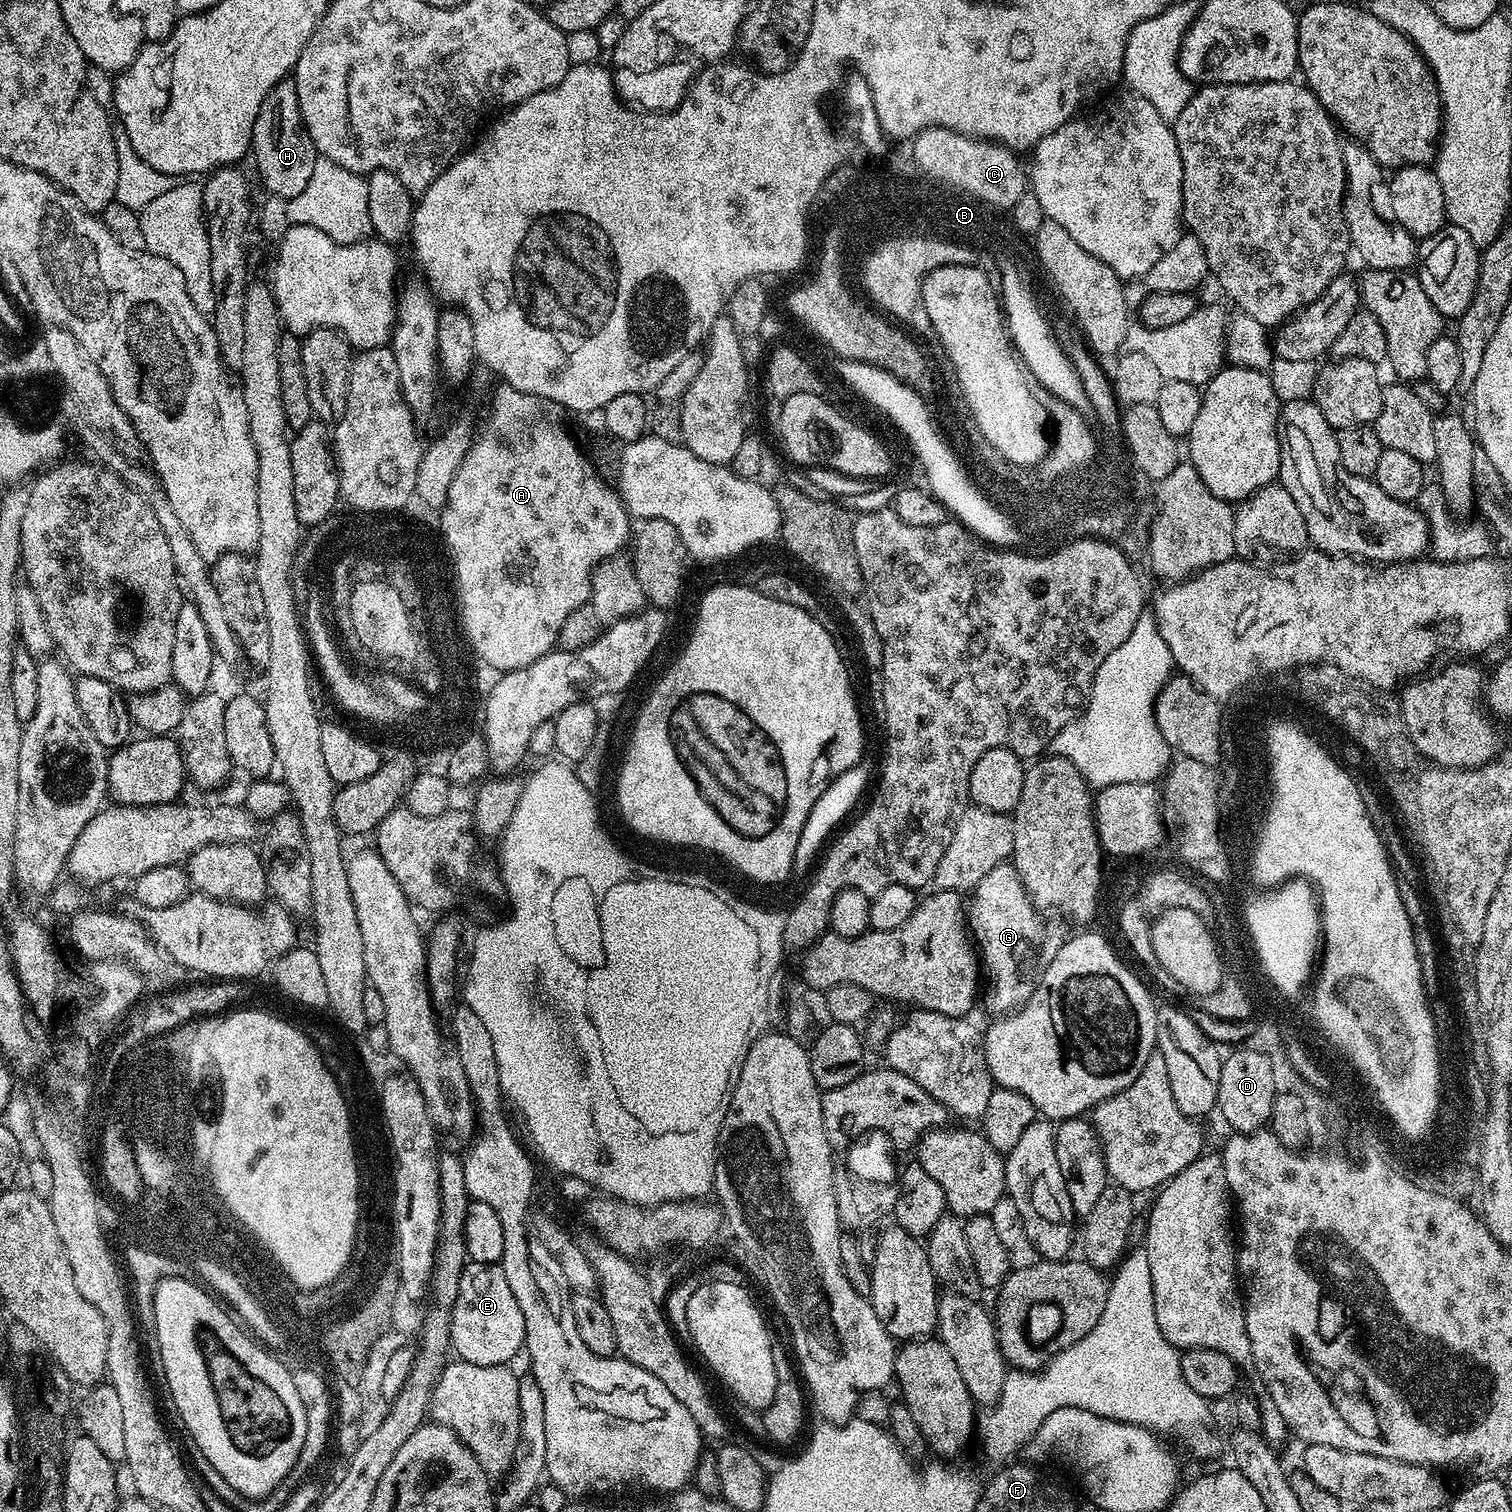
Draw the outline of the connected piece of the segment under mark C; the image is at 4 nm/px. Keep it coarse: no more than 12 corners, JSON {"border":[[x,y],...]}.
{"border":[[949,128],[914,137],[932,176],[995,204],[1026,191],[1015,151]]}

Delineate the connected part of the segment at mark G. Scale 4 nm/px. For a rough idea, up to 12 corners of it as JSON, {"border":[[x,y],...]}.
{"border":[[1011,863],[966,923],[999,1018],[1031,998],[1058,944]]}

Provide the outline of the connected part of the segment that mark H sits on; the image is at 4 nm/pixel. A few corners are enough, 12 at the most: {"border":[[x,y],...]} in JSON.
{"border":[[296,86],[266,94],[250,152],[267,195],[306,189],[318,153]]}

